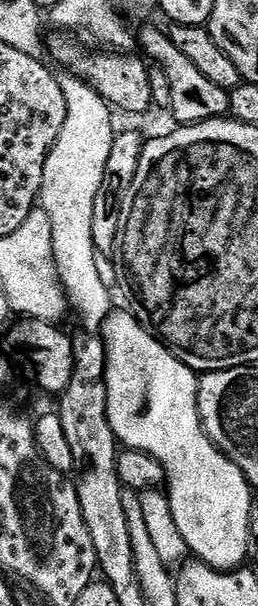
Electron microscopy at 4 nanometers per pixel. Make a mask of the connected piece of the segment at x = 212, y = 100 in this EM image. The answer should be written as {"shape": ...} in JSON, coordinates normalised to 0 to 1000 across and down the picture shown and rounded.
{"shape":[[[578,43],[550,56],[539,56],[543,87],[558,91],[581,104],[624,109],[640,114],[647,132],[663,137],[663,165],[671,167],[647,178],[651,186],[671,186],[674,203],[702,208],[752,208],[760,201],[798,201],[822,195],[864,195],[888,188],[888,150],[849,145],[849,139],[818,139],[694,79],[655,64],[651,54],[605,50]]]}

